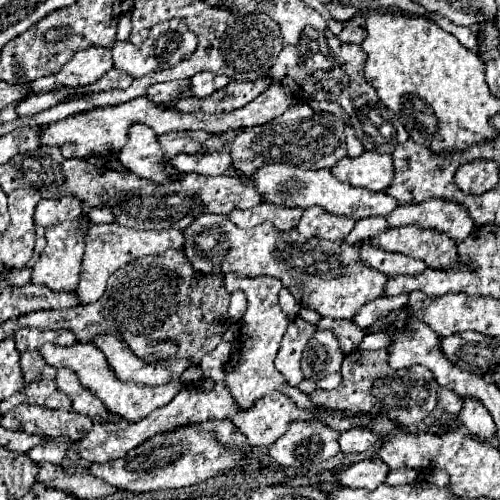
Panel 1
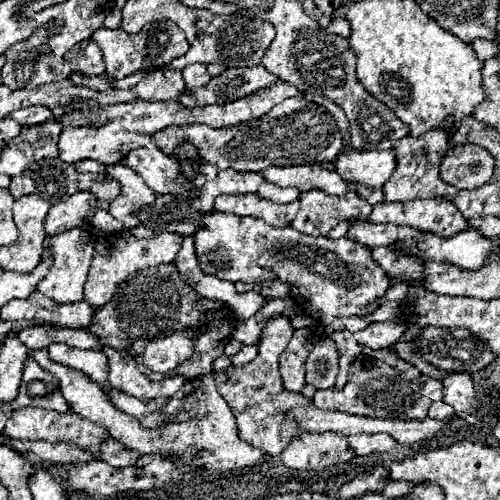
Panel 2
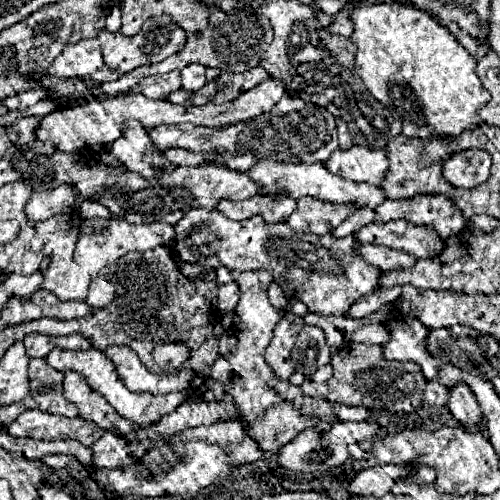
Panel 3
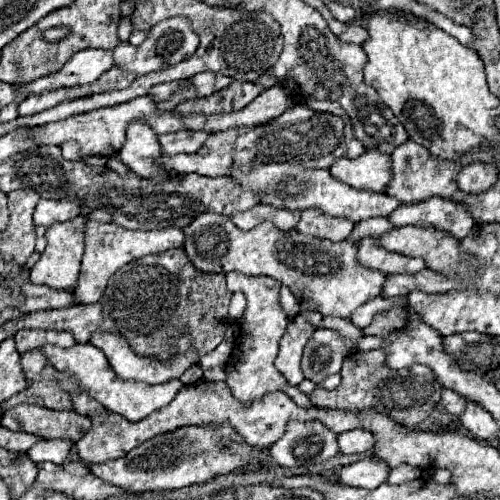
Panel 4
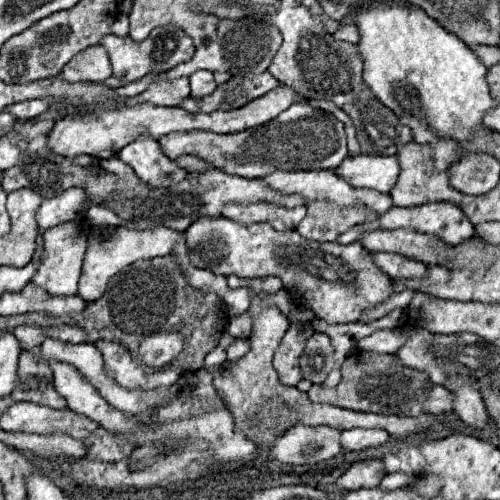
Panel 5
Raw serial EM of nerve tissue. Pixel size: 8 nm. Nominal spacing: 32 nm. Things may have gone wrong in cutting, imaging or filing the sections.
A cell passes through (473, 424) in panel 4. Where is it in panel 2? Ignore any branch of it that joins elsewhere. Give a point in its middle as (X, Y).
(460, 395)

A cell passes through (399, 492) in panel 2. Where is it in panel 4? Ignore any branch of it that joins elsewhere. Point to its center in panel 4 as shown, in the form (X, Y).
(404, 473)

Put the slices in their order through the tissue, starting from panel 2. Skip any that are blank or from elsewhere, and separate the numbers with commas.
2, 5, 3, 1, 4

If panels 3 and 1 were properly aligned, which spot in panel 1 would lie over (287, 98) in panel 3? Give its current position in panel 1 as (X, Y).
(296, 105)

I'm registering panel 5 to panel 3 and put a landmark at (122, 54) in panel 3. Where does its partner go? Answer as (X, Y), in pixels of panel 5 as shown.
(131, 61)

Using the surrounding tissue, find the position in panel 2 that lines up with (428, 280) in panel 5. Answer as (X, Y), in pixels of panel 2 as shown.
(422, 274)

